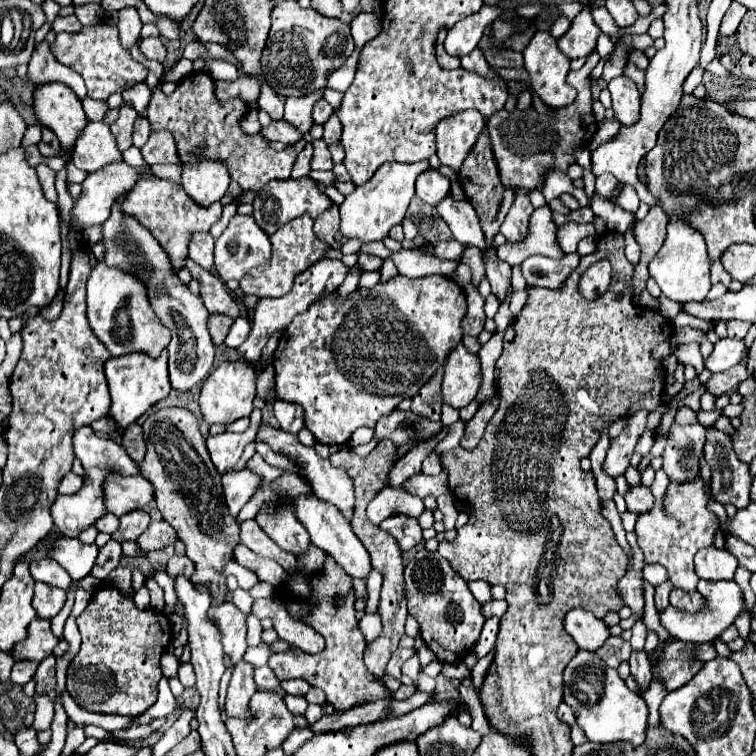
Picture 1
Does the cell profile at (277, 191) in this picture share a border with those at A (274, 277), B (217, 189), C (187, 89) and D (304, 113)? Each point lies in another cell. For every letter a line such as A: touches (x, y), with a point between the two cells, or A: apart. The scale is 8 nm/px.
A: touches (290, 220)
B: apart
C: touches (271, 180)
D: apart

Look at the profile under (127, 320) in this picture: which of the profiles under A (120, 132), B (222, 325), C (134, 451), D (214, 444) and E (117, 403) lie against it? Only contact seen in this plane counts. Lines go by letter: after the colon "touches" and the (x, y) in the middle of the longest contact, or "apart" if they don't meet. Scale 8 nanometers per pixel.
A: apart
B: apart
C: apart
D: apart
E: touches (140, 352)

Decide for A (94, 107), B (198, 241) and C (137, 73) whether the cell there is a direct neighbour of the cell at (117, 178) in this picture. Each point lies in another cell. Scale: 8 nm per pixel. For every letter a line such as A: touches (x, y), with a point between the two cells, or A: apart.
A: apart
B: apart
C: apart

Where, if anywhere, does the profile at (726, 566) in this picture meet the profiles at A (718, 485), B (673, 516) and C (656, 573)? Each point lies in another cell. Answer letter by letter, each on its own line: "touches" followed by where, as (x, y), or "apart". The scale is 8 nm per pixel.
A: apart
B: touches (693, 560)
C: apart

